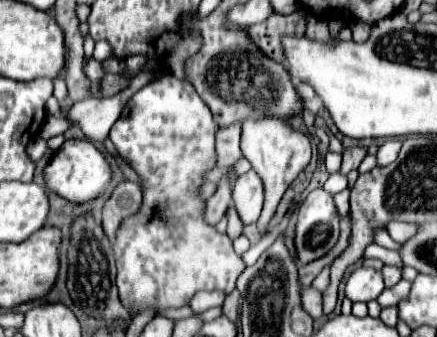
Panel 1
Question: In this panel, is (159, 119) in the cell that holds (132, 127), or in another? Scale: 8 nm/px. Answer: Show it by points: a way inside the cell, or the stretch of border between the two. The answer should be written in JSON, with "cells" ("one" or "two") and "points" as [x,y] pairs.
{"cells":"one","points":[[145,124]]}

